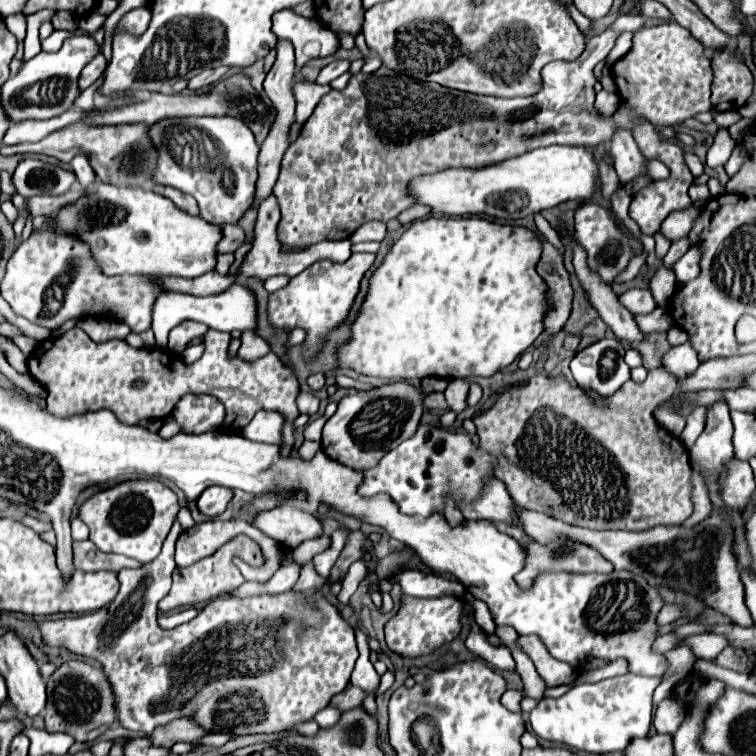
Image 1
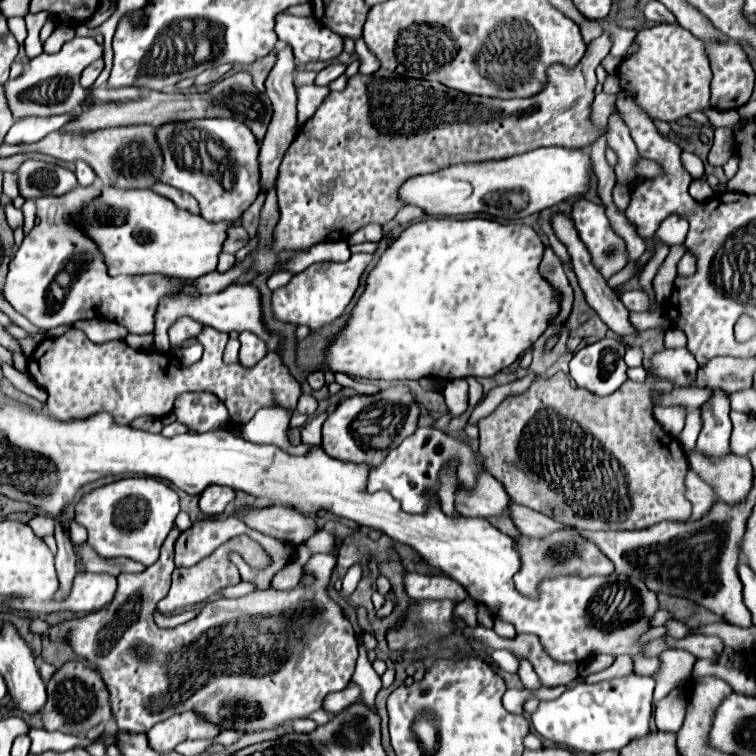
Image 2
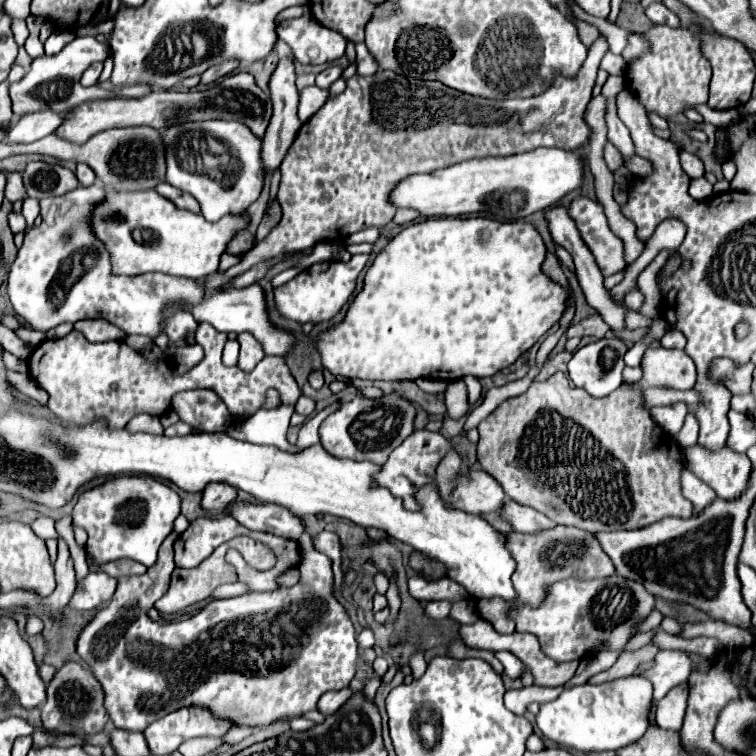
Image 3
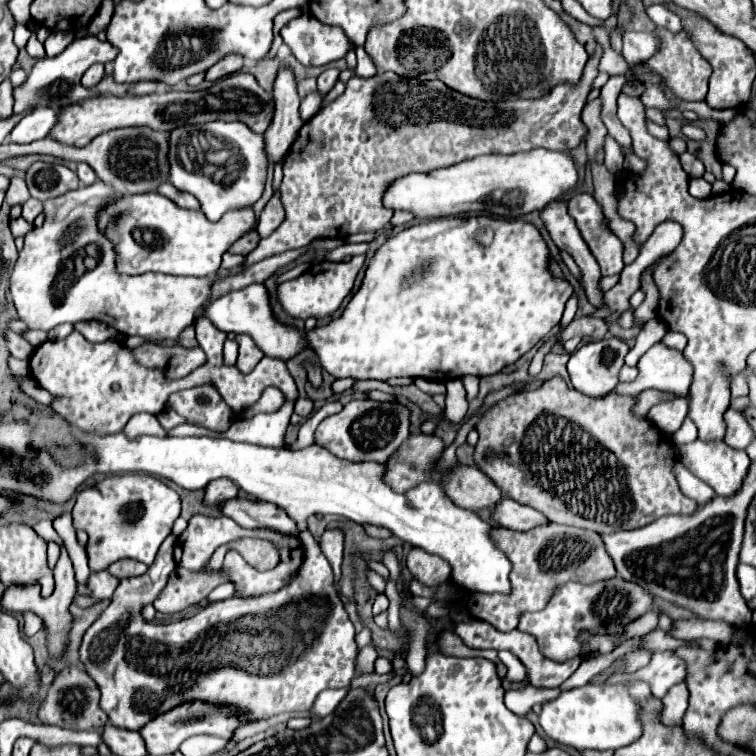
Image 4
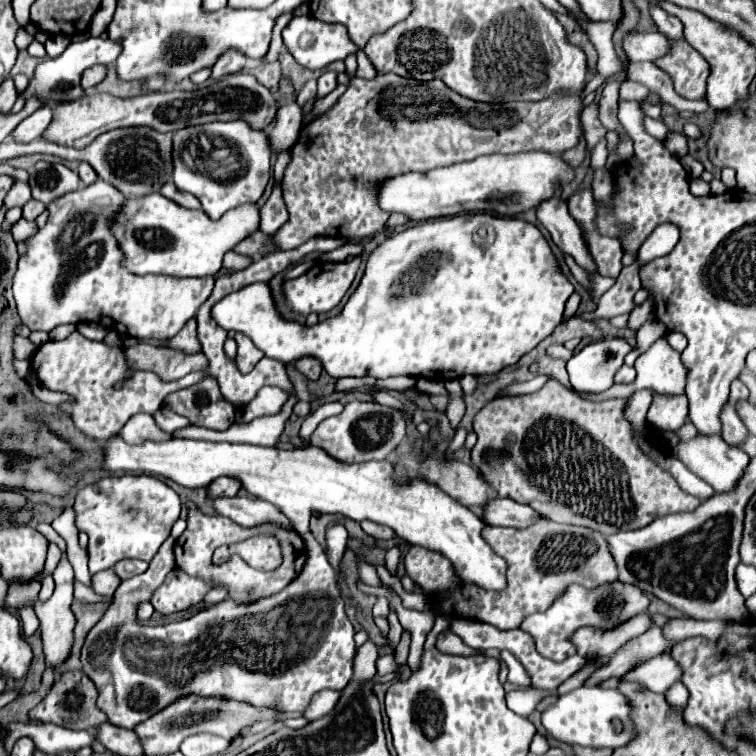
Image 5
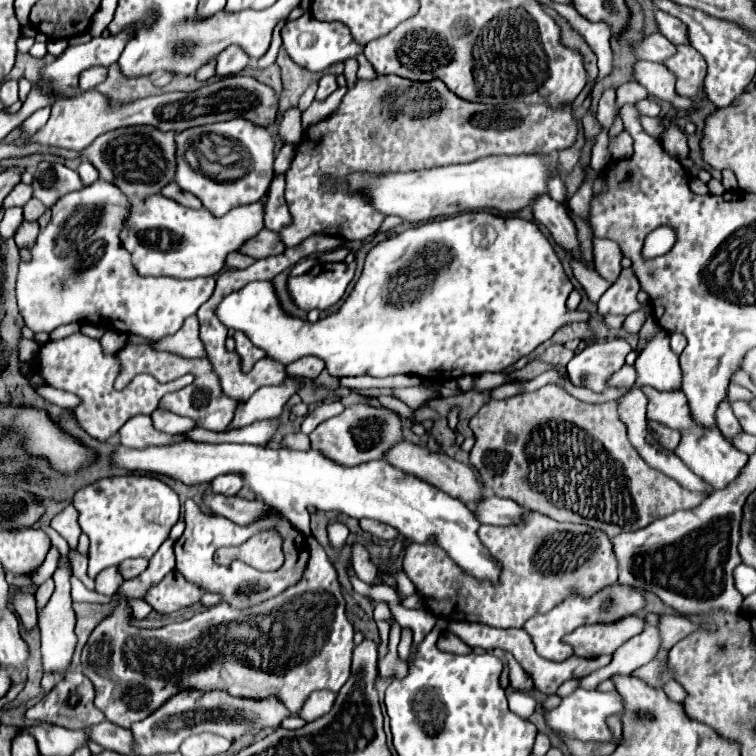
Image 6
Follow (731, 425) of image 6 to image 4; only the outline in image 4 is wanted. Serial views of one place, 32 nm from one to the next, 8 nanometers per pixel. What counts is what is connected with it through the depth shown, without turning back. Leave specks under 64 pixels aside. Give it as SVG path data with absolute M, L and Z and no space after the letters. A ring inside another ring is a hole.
M728 408L724 412L724 422L726 422L726 434L724 434L724 442L736 450L744 450L750 440L754 438L748 422L744 420L744 416L734 410L734 408Z

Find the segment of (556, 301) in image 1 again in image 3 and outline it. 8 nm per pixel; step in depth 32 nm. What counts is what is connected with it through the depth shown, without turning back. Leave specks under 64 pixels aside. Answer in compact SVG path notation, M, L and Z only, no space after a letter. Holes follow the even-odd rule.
M548 252L548 256L546 256L546 260L544 260L544 272L554 280L554 282L560 282L560 284L568 284L566 282L566 276L564 276L564 272L562 272L562 268L560 268L560 262L558 262L558 258L554 256L554 254L550 254Z

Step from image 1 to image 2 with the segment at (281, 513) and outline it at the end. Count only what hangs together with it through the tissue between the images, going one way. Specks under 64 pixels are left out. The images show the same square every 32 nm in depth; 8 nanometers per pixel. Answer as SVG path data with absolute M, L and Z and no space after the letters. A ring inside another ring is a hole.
M272 504L268 508L248 508L240 510L238 516L246 526L264 532L268 536L276 536L280 540L288 540L292 544L300 544L316 532L314 520L284 504Z

